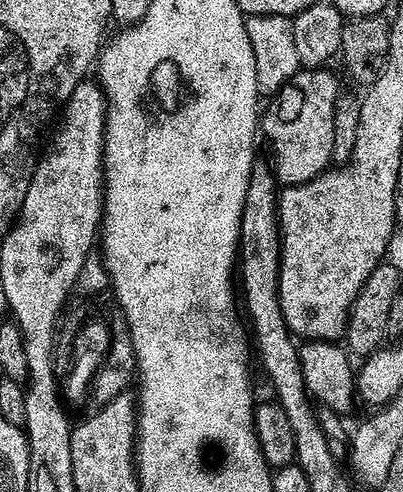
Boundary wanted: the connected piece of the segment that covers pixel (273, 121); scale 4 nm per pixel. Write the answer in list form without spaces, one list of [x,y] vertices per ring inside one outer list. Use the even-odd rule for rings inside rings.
[[[329,67],[302,68],[294,77],[274,93],[270,104],[265,105],[260,116],[260,132],[270,143],[270,152],[274,155],[272,167],[279,185],[303,184],[316,178],[331,167],[334,155],[334,103],[340,95],[338,80],[330,73]]]

